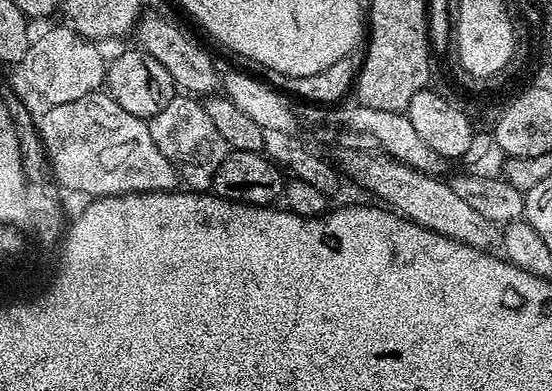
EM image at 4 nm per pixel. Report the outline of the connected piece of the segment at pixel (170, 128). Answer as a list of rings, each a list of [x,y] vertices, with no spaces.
[[[189,94],[174,95],[173,100],[167,102],[167,106],[163,106],[163,110],[159,110],[159,114],[152,116],[147,123],[151,139],[155,146],[159,146],[159,154],[175,166],[180,183],[195,192],[209,192],[215,170],[219,170],[223,158],[229,155],[231,149],[211,122],[204,103]]]

